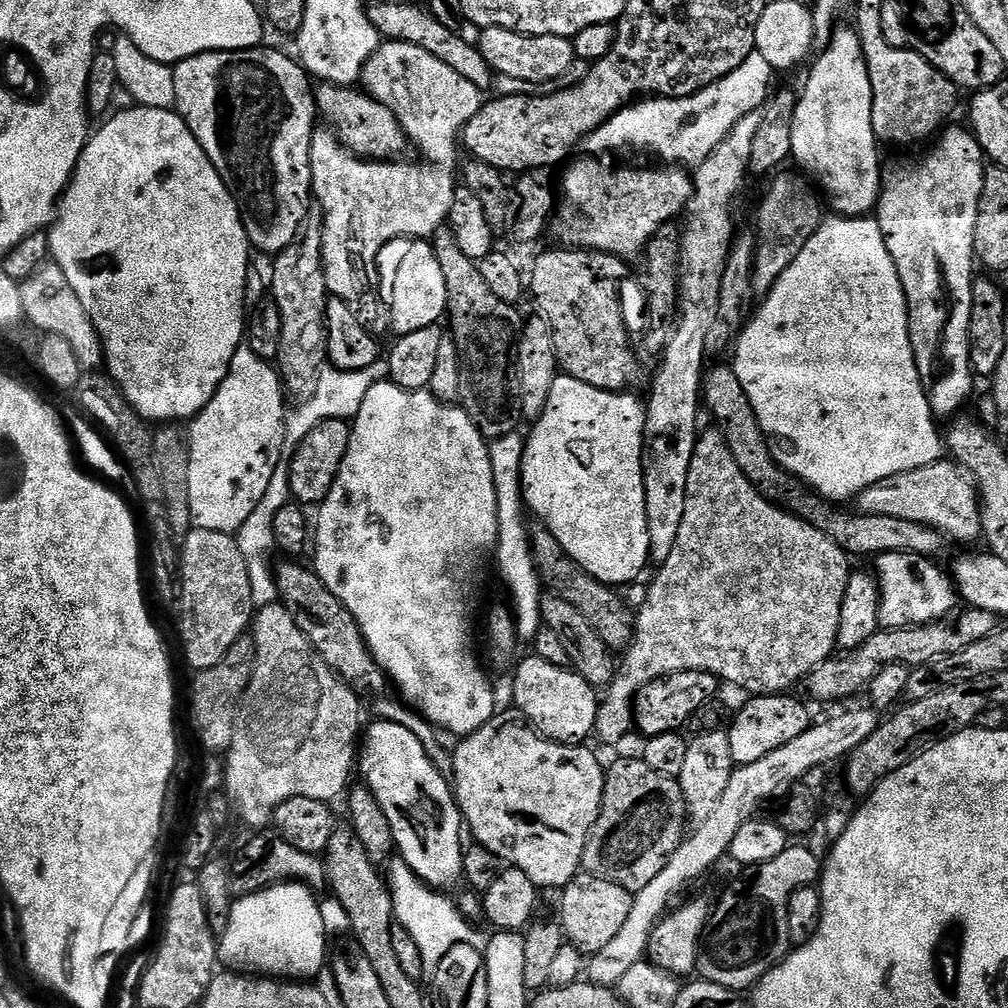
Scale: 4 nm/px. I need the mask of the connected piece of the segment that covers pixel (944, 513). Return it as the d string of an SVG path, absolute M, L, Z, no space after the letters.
M951 459L894 474L856 497L854 504L866 514L887 514L889 518L906 518L906 522L918 522L944 533L945 537L956 540L977 540L982 536L980 526L980 505L978 489L969 473Z

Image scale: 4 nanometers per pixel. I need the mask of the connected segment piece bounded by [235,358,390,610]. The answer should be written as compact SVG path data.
M385 359L376 360L375 364L358 371L340 371L337 368L326 366L320 372L315 387L305 399L306 402L292 407L285 413L282 450L278 466L275 467L274 475L270 478L262 501L254 508L249 518L236 533L235 541L242 552L243 560L247 564L247 573L250 575L251 600L255 609L265 608L279 599L279 592L274 583L274 572L268 556L270 550L275 551L276 539L274 538L274 519L279 510L291 503L292 491L290 490L290 466L298 446L302 444L306 436L314 427L326 420L352 420L362 408L366 394L375 384L385 383L390 378L389 364Z

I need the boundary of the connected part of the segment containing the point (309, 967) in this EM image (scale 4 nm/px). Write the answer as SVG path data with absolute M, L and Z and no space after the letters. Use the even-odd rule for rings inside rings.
M285 882L239 897L232 905L232 920L218 940L218 960L225 969L241 974L259 974L264 978L313 978L325 971L324 951L330 933L322 922L321 901L307 884Z

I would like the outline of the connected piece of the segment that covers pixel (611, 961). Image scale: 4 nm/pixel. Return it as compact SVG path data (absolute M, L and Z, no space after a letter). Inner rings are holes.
M871 707L852 708L849 712L840 712L837 716L820 724L809 725L809 728L793 741L766 754L765 758L735 767L716 810L713 810L709 818L695 827L693 836L691 833L685 837L658 877L654 878L654 881L642 891L635 893L630 916L625 925L608 943L606 950L595 953L587 961L587 979L593 984L619 985L622 974L627 974L630 966L645 959L650 934L667 913L668 902L672 901L686 886L702 877L721 857L724 858L727 855L739 827L753 819L766 800L771 801L784 796L811 768L827 767L831 765L830 762L840 759L843 761L851 756L858 746L862 746L862 742L870 738L870 734L874 734L874 730L881 722L881 717Z

